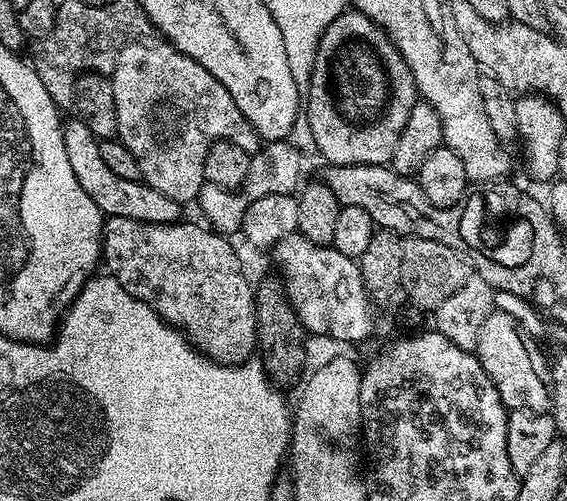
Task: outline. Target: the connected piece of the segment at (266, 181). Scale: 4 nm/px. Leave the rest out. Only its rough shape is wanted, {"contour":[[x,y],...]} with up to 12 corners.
{"contour":[[290,140],[251,157],[244,193],[209,184],[197,201],[223,236],[241,231],[248,199],[294,194],[302,158]]}

